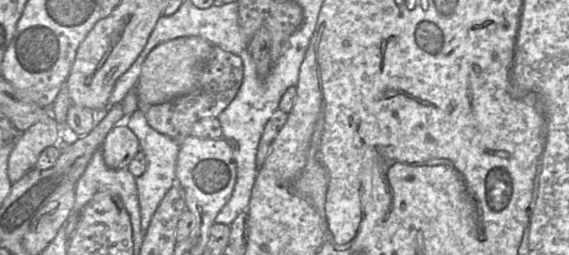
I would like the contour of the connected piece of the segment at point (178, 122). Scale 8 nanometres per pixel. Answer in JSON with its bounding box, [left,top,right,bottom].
[140,46,243,146]

